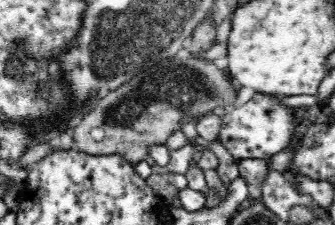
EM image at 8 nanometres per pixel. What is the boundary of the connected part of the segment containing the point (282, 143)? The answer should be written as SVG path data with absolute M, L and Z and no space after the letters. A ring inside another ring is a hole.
M255 93L253 97L240 107L232 107L221 113L222 126L218 137L223 148L229 151L233 159L239 161L247 158L269 160L282 152L291 142L295 129L295 112L285 107L277 95Z

